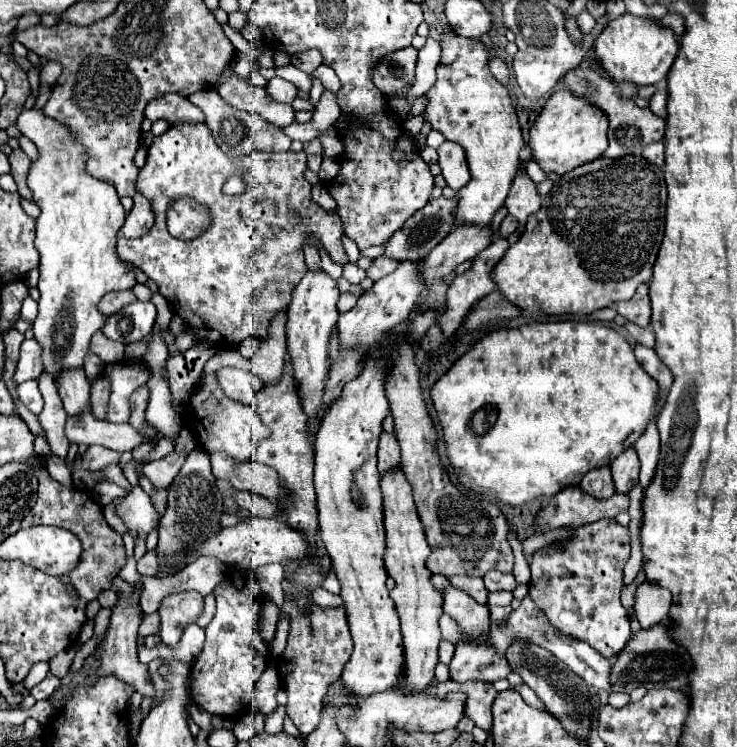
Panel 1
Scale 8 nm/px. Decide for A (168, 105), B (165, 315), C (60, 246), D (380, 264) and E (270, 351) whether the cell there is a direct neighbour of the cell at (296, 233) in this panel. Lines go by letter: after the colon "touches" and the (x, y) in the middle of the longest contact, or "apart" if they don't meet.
A: touches (187, 121)
B: touches (167, 301)
C: touches (116, 250)
D: apart
E: touches (271, 321)

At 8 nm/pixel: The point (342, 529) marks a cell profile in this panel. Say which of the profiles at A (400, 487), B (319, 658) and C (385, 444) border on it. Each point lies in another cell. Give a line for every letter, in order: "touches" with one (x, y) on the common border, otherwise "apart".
A: touches (401, 638)
B: touches (351, 640)
C: touches (377, 454)

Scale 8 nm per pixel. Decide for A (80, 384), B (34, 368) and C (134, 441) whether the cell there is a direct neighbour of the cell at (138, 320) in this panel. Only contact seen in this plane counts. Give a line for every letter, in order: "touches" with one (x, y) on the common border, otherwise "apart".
A: apart
B: apart
C: apart

